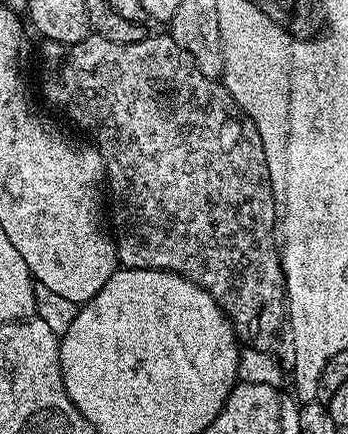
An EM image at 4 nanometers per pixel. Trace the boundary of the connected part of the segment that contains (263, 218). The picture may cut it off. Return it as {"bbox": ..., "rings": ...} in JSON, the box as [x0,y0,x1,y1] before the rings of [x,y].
{"bbox":[40,34,298,369],"rings":[[[89,34],[82,41],[77,43],[50,43],[45,42],[44,48],[40,51],[40,87],[44,90],[44,95],[52,103],[60,106],[60,111],[72,123],[77,123],[80,127],[85,127],[92,134],[91,142],[100,150],[100,155],[104,159],[104,169],[106,172],[107,190],[112,190],[112,203],[110,199],[110,223],[116,226],[114,230],[114,238],[116,240],[116,257],[121,268],[127,269],[146,269],[147,271],[174,271],[177,275],[186,277],[190,281],[194,281],[194,285],[198,285],[202,289],[206,289],[206,293],[210,293],[210,297],[214,297],[214,301],[222,310],[224,315],[231,321],[232,328],[235,329],[239,342],[241,344],[258,349],[262,353],[270,353],[270,357],[274,357],[283,363],[285,368],[290,369],[294,365],[294,357],[298,350],[298,335],[293,331],[290,321],[288,320],[288,290],[284,284],[284,264],[280,262],[280,248],[278,246],[278,220],[276,217],[276,202],[272,196],[272,186],[270,185],[270,169],[266,165],[266,153],[262,145],[262,137],[258,137],[258,129],[254,125],[254,121],[250,121],[248,116],[240,110],[240,107],[234,101],[234,97],[230,97],[230,93],[225,89],[220,79],[211,79],[206,77],[198,69],[198,65],[194,61],[194,57],[190,57],[190,53],[186,53],[186,49],[182,49],[182,45],[178,45],[178,41],[174,41],[171,34],[156,35],[149,34],[148,38],[142,41],[134,41],[133,43],[115,43],[114,41],[106,41],[106,37],[98,37]]]}

